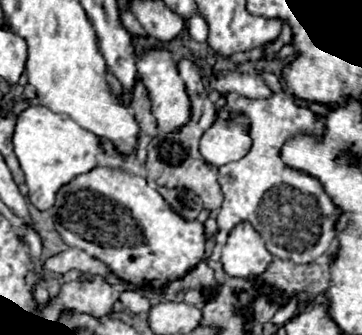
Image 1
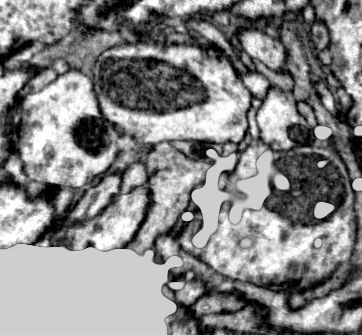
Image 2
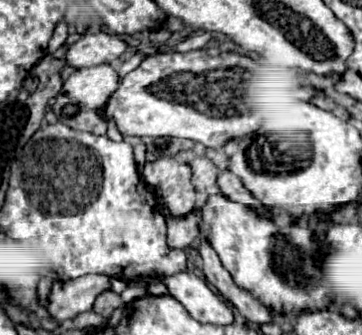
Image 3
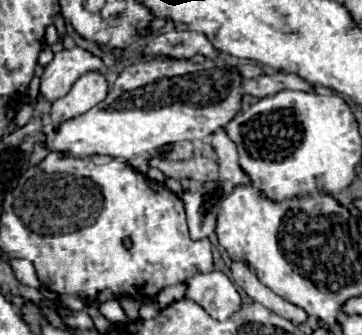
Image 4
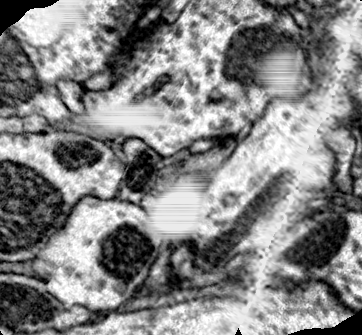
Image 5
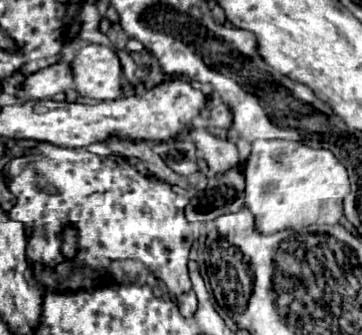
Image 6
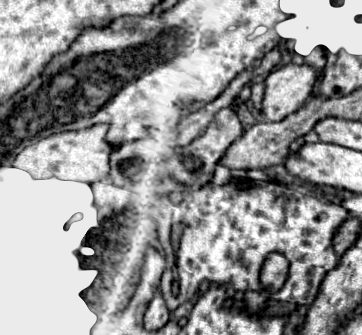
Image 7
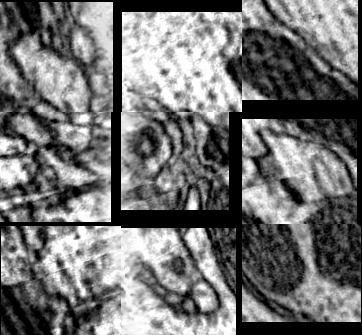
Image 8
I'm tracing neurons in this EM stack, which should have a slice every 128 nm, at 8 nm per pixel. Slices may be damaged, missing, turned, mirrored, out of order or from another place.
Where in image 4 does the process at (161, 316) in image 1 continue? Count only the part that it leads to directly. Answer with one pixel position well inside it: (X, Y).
(68, 65)

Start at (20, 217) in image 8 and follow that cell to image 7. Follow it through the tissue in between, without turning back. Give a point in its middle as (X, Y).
(345, 238)

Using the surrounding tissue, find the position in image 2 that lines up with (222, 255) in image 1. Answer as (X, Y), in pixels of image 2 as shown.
(261, 116)

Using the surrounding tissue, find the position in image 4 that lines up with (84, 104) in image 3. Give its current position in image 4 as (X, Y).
(77, 125)

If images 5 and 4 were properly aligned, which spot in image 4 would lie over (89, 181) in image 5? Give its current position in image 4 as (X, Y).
(254, 217)

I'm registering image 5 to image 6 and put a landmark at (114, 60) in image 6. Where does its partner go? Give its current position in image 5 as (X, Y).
(317, 182)

